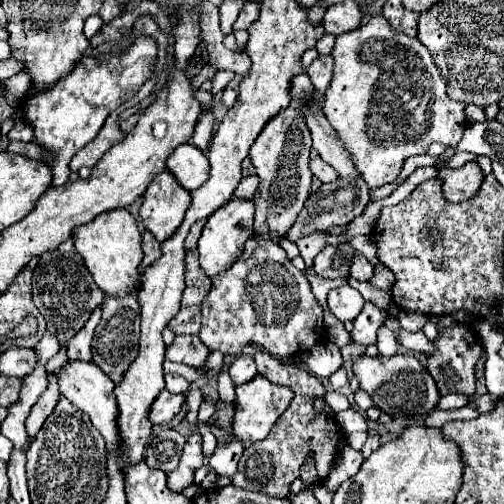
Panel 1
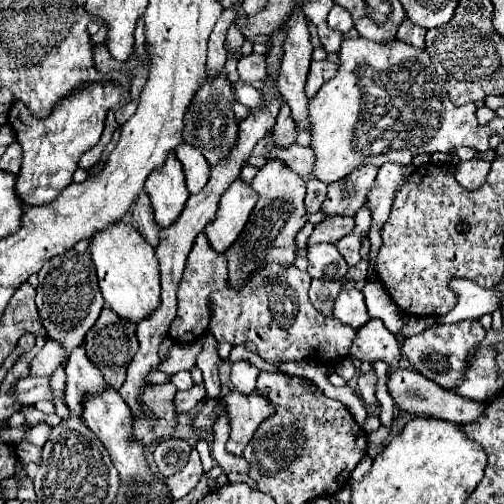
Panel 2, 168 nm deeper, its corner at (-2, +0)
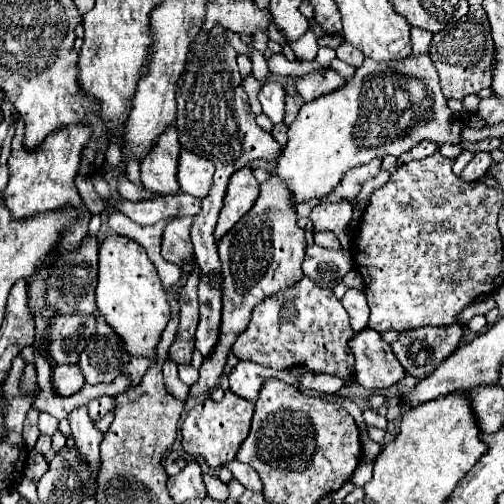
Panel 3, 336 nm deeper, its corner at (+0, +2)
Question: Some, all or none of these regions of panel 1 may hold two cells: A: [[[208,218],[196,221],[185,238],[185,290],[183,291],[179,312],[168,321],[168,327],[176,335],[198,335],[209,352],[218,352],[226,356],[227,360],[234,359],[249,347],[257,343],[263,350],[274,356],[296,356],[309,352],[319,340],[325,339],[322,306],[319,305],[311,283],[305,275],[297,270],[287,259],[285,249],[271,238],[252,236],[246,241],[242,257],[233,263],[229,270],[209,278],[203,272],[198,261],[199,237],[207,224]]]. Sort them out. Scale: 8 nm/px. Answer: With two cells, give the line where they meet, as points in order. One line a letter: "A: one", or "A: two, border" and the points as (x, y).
A: two, border (211, 278), (211, 287), (200, 305), (201, 323), (198, 334)

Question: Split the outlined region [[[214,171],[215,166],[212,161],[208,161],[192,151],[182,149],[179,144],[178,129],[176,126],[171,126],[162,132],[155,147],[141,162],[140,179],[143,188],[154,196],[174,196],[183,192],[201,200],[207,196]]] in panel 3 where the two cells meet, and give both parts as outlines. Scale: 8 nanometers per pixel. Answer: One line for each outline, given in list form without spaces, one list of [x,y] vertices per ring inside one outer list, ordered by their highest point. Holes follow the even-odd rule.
[[[176,126],[168,127],[140,164],[140,179],[144,189],[160,197],[180,194],[177,173],[181,150],[178,129]]]
[[[181,150],[177,173],[181,192],[200,200],[206,197],[212,184],[214,171],[215,166],[212,161],[192,151]]]

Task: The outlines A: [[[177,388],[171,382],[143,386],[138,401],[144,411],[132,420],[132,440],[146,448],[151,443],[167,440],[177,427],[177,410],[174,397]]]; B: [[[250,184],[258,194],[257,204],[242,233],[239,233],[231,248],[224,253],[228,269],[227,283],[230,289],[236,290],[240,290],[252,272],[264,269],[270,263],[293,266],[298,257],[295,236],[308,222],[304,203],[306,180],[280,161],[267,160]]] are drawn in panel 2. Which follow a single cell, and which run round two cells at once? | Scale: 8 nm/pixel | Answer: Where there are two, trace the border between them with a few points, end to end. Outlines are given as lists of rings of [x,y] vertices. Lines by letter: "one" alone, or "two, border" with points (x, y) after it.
A: one
B: one

